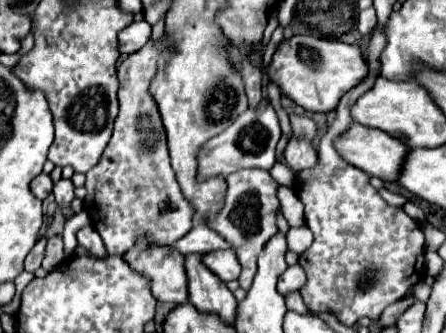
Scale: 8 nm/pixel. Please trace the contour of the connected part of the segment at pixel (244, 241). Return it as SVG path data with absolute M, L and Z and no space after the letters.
M261 169L235 171L233 175L227 175L225 181L227 181L225 205L209 221L209 227L213 231L217 231L235 251L235 255L243 267L241 275L239 275L239 285L245 291L249 291L251 281L255 277L255 269L257 269L257 257L259 257L263 245L277 233L277 209L279 209L279 201L275 197L277 181L271 179L269 171L261 171Z

